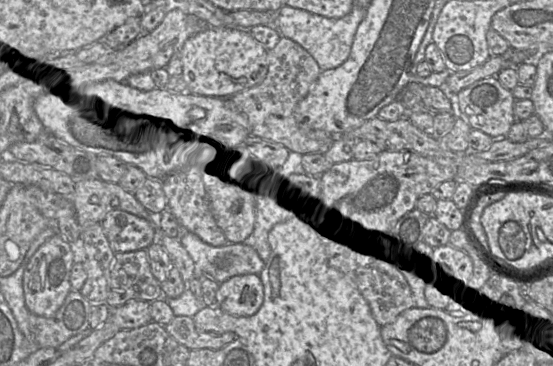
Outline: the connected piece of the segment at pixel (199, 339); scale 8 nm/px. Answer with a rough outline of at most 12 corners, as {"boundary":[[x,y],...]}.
{"boundary":[[175,316],[165,329],[189,350],[222,349],[233,332],[200,332],[190,316]]}

